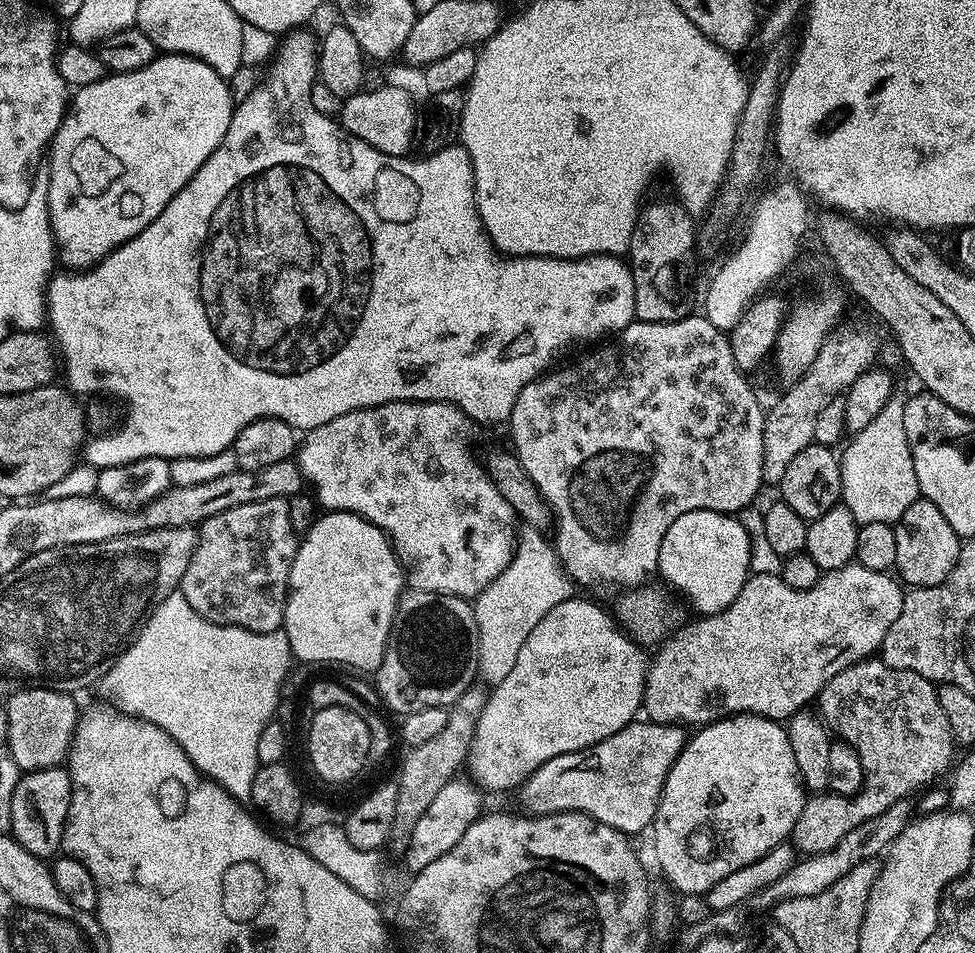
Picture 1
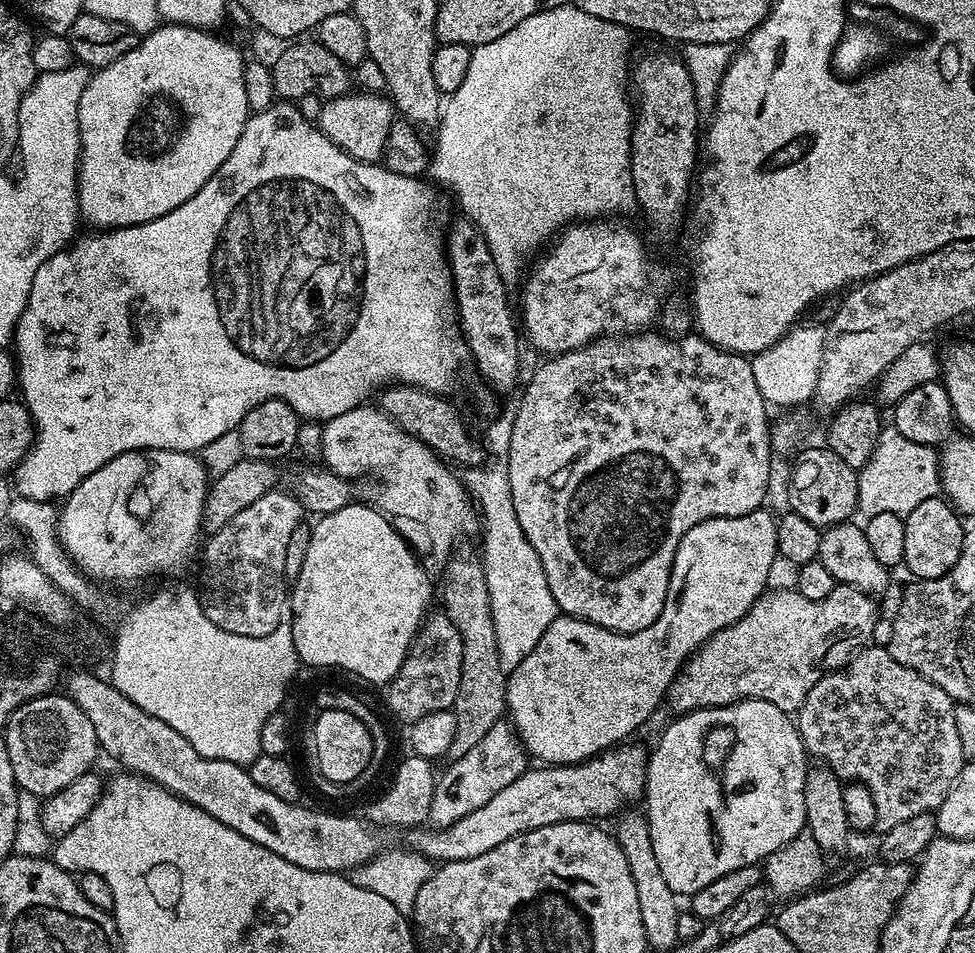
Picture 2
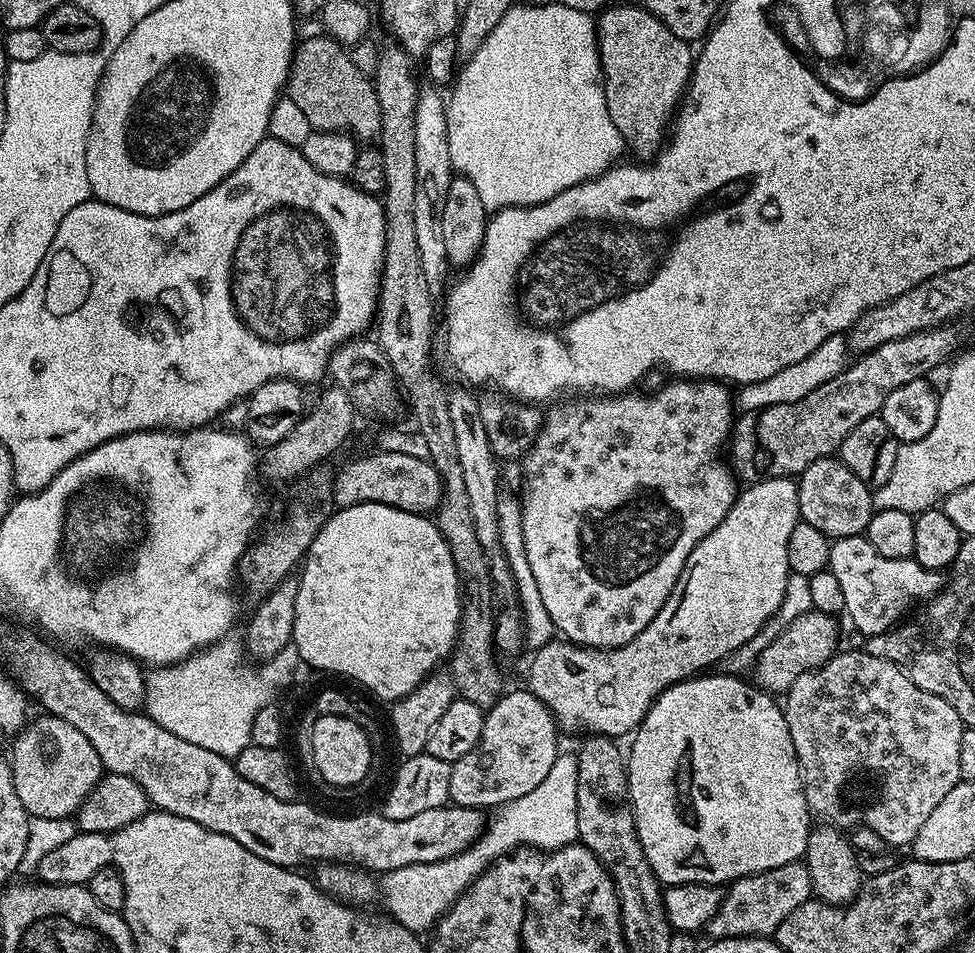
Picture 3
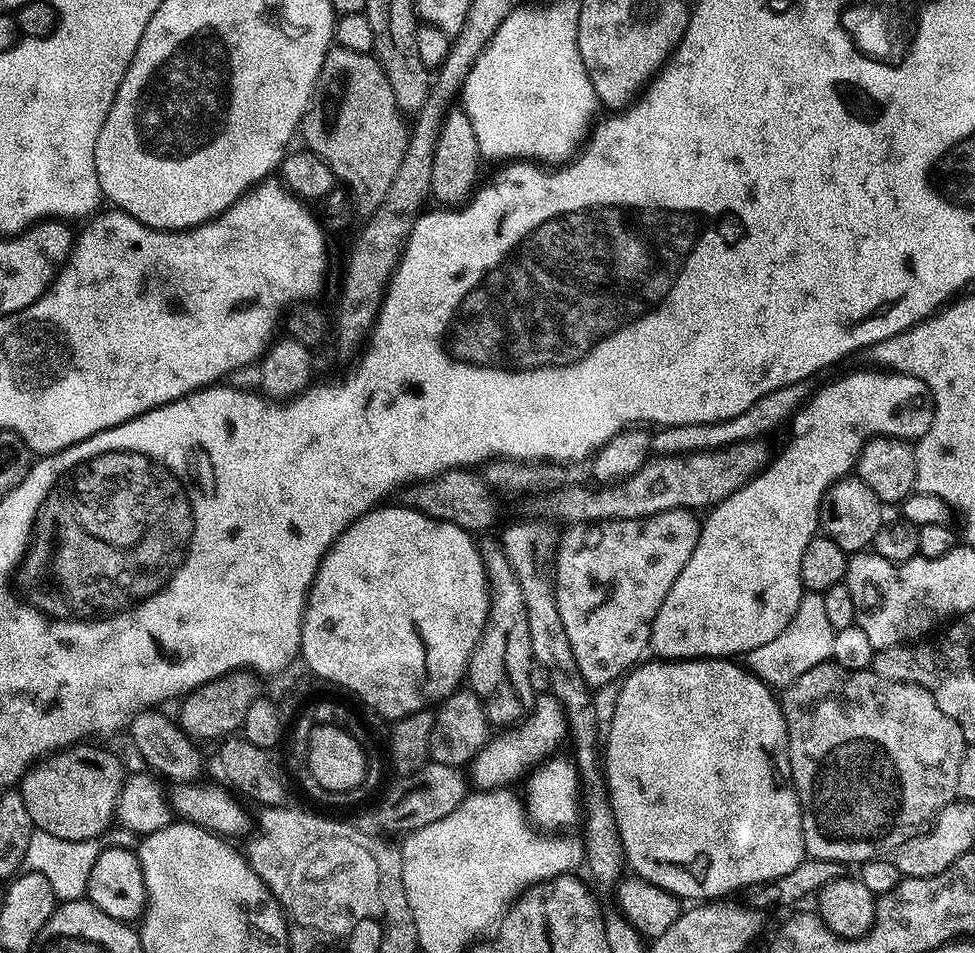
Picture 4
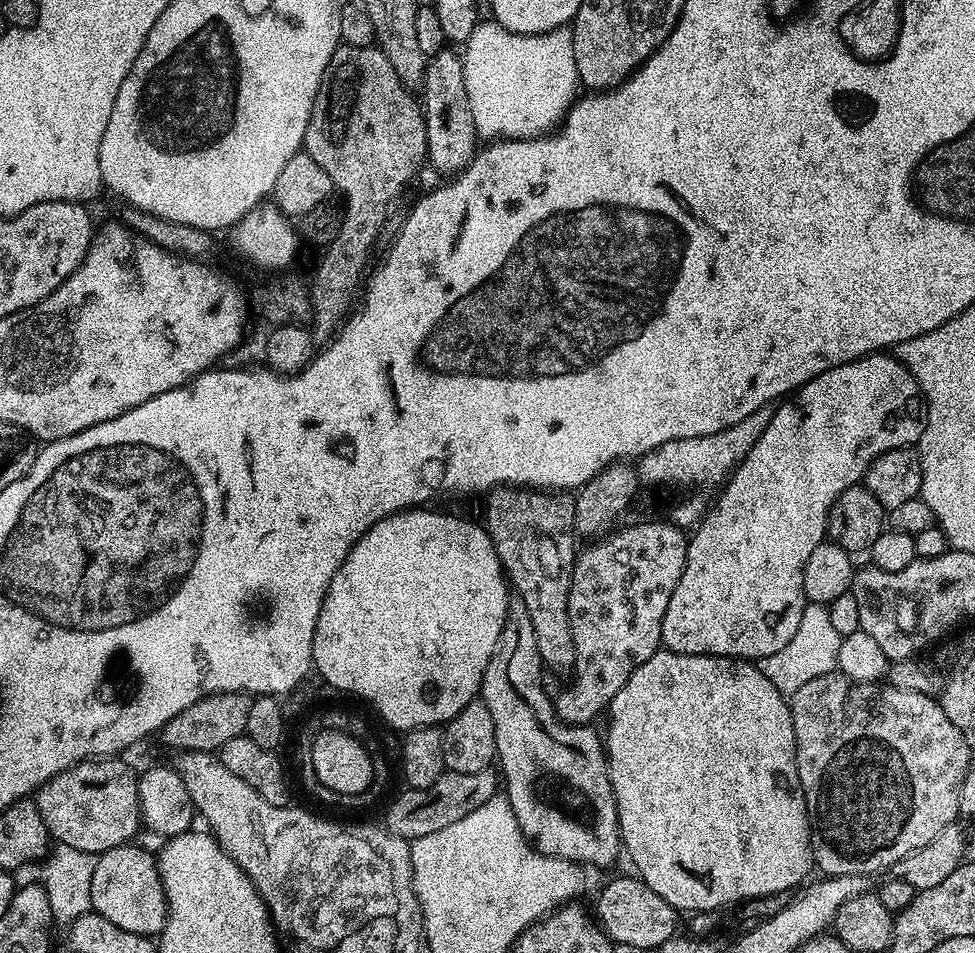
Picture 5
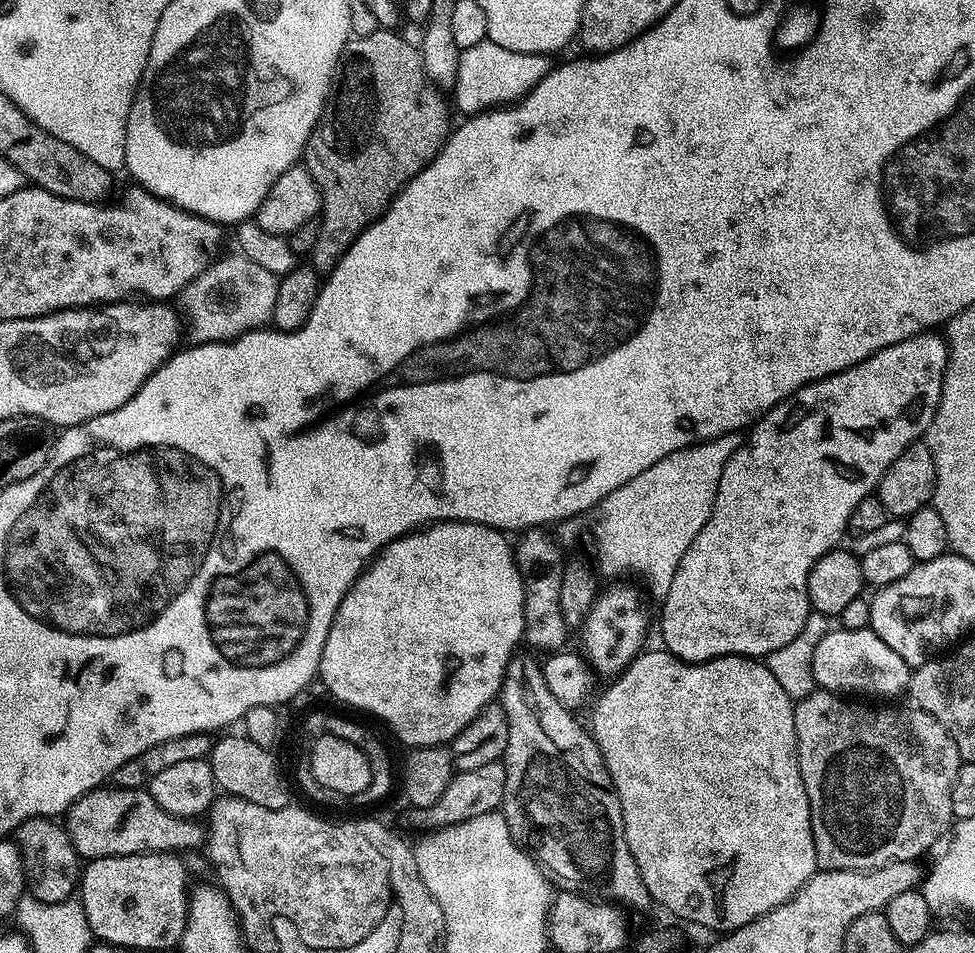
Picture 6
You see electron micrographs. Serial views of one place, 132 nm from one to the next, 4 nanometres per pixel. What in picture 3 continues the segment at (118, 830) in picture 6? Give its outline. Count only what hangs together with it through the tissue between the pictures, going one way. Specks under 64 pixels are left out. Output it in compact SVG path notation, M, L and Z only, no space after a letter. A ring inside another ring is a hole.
M40 714L37 720L29 719L12 744L12 777L14 790L22 798L22 806L29 817L66 819L75 817L84 799L105 775L104 763L98 758L98 750L75 726L70 726L57 716Z

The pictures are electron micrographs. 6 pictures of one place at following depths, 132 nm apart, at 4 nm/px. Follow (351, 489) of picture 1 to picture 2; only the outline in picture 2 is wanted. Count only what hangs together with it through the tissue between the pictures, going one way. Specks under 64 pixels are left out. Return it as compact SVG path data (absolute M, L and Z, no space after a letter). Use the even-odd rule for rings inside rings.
M361 406L346 410L346 414L338 414L338 418L327 421L323 425L324 433L320 436L320 452L329 472L349 482L369 476L376 480L372 488L371 503L379 511L394 521L398 535L406 541L409 548L420 557L425 568L429 570L443 569L453 551L452 543L460 540L472 527L478 524L478 509L464 481L459 475L451 472L449 465L440 456L427 447L418 437L406 433L379 407Z

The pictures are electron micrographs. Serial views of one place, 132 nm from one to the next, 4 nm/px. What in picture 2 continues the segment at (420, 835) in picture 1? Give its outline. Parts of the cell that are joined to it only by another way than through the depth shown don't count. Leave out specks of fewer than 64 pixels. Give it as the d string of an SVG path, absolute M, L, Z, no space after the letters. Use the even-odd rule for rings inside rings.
M501 720L462 758L452 760L449 768L444 773L439 773L434 798L430 802L428 820L437 828L445 828L458 822L466 814L484 806L499 790L516 781L524 771L527 771L526 762L528 756L519 737L507 721Z

